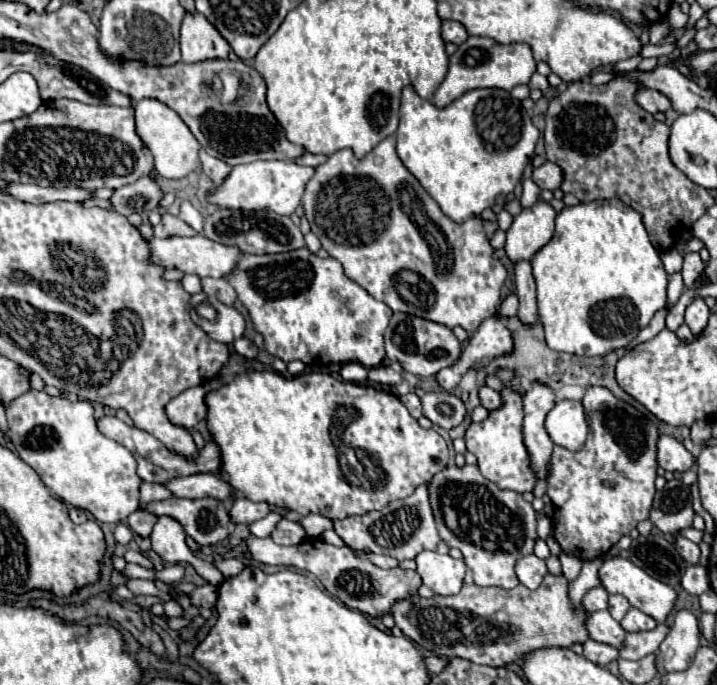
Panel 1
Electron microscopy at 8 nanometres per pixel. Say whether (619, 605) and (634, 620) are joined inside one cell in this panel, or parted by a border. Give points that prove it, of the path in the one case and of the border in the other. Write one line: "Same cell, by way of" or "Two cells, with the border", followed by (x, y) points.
Two cells, with the border (620, 623), (622, 621), (622, 618), (624, 618), (624, 616), (628, 613), (628, 610), (630, 610), (631, 607)

